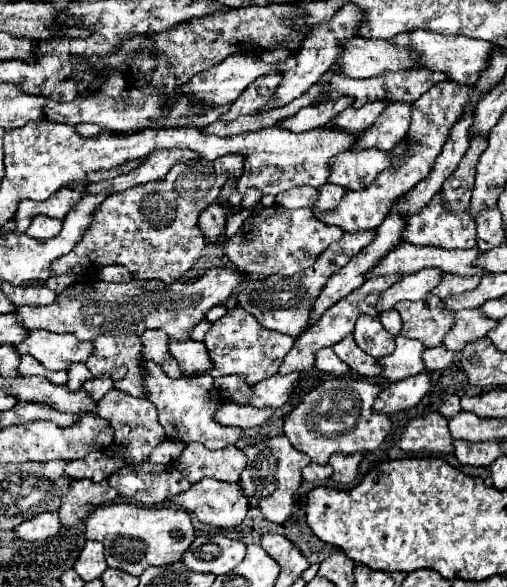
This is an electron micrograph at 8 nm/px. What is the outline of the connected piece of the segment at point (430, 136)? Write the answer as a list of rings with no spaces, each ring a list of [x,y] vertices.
[[[450,80],[438,82],[422,98],[418,98],[418,102],[412,104],[412,124],[410,124],[410,132],[408,132],[410,150],[408,150],[406,162],[400,168],[390,168],[390,170],[384,170],[382,174],[378,174],[378,178],[370,186],[366,186],[366,190],[346,192],[346,198],[342,198],[342,202],[334,210],[330,210],[330,214],[322,214],[316,208],[312,208],[314,214],[318,214],[318,218],[322,218],[326,224],[338,226],[346,232],[378,228],[384,222],[384,218],[392,206],[390,202],[400,198],[408,190],[412,190],[420,180],[424,180],[428,176],[428,172],[434,166],[434,160],[438,158],[442,146],[448,140],[452,124],[462,118],[468,104],[470,104],[470,86],[460,86]]]

